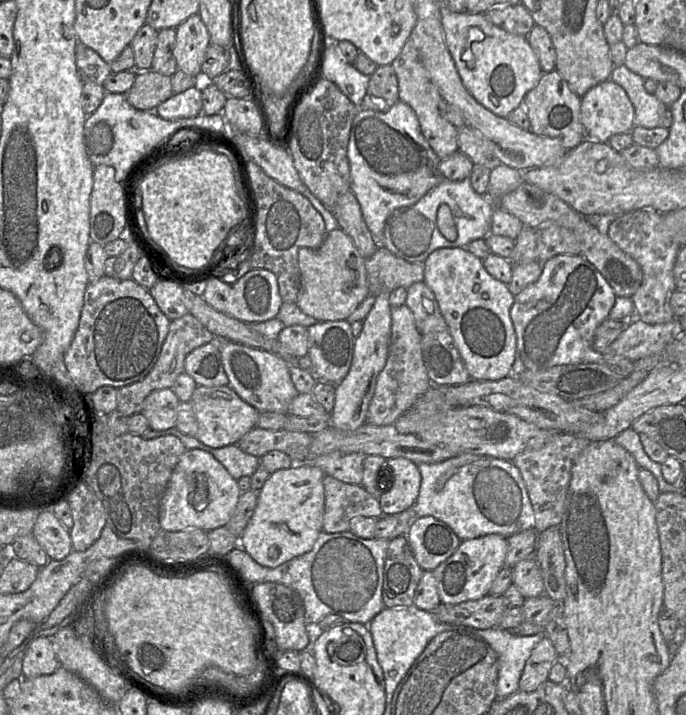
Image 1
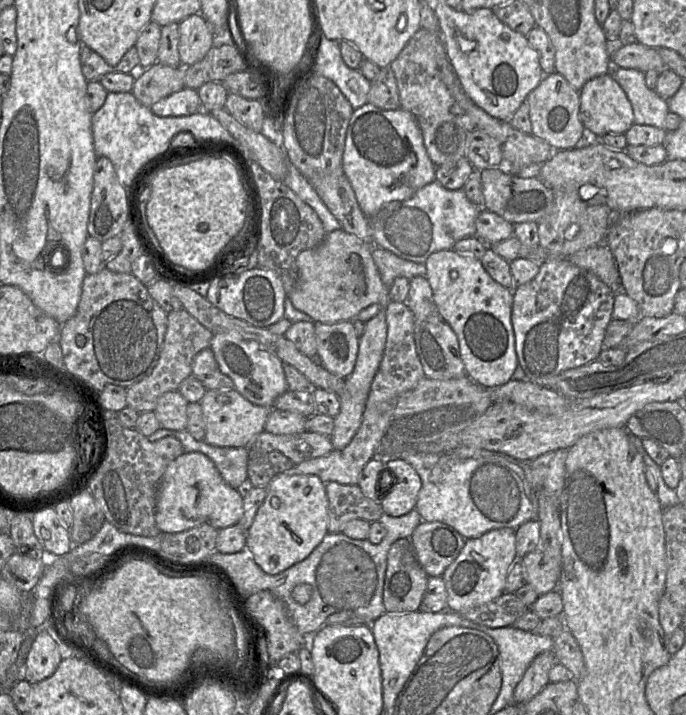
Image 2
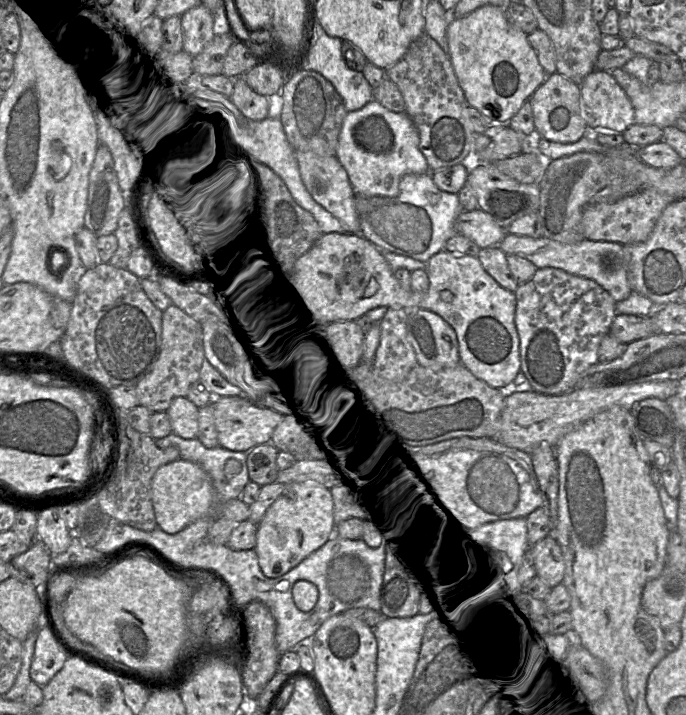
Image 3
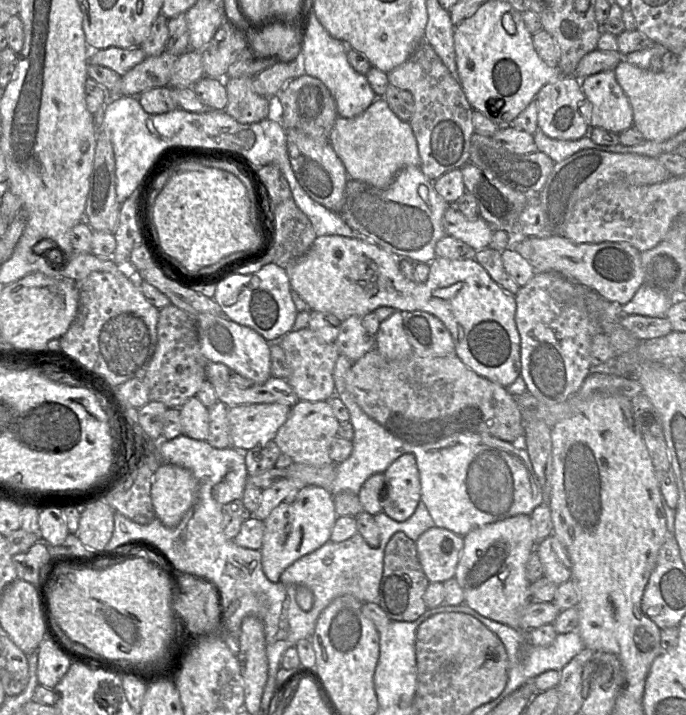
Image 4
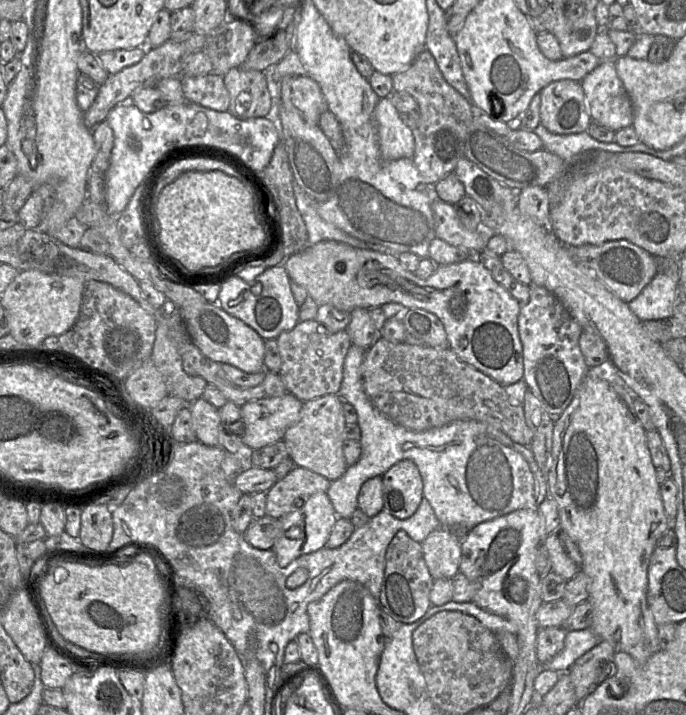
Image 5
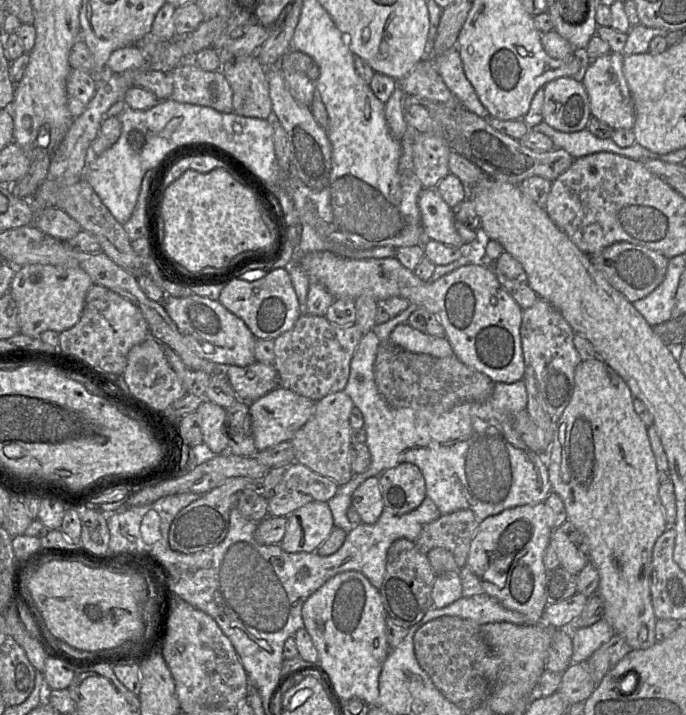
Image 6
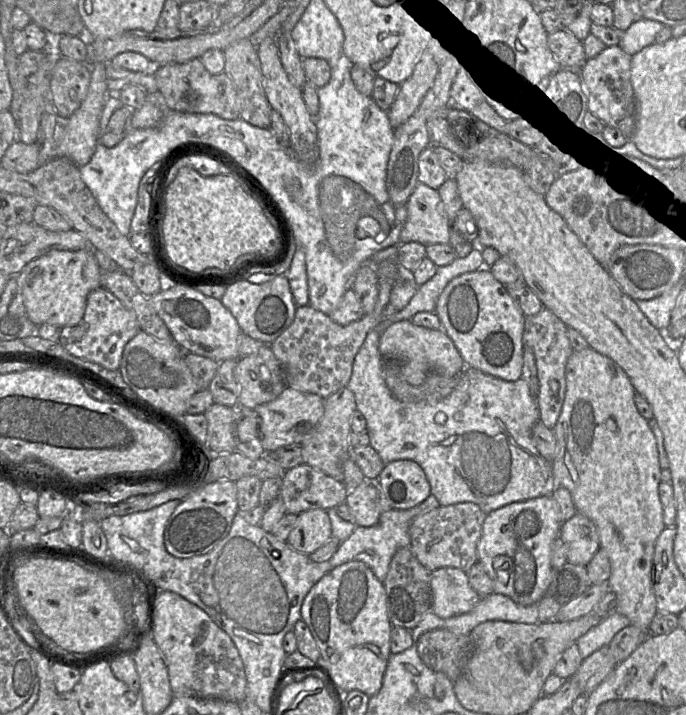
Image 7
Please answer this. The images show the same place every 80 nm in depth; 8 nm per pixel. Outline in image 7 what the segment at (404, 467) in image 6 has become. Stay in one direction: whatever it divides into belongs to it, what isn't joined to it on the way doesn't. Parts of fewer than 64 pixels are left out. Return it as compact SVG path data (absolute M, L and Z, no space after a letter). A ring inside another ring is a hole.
M396 460L385 465L376 479L385 509L408 510L430 494L430 484L421 466L413 460Z

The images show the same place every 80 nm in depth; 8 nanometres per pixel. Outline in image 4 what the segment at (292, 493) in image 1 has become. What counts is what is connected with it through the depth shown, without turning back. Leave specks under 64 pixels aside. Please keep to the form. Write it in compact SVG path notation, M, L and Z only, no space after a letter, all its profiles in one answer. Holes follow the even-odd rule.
M305 486L292 502L280 503L264 520L265 532L260 551L266 577L272 582L279 581L288 566L328 542L337 518L333 494L322 487Z

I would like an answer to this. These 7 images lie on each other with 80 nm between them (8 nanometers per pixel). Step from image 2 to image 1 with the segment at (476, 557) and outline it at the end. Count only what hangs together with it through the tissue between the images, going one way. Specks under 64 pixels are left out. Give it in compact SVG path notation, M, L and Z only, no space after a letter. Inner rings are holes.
M498 534L461 541L455 552L432 571L441 603L460 604L488 595L492 582L505 567L506 553L507 538Z

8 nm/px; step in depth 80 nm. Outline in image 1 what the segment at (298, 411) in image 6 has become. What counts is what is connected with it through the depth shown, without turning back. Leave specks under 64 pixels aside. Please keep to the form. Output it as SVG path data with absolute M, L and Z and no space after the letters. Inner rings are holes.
M197 386L191 398L197 419L198 430L195 438L211 448L236 444L246 433L256 427L259 411L242 400L228 386Z

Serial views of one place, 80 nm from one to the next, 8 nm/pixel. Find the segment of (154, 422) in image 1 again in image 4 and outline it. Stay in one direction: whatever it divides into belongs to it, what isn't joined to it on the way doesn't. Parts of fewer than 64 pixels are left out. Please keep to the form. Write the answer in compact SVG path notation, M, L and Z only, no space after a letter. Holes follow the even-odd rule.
M194 396L188 399L179 409L182 434L195 440L206 440L209 433L208 408Z

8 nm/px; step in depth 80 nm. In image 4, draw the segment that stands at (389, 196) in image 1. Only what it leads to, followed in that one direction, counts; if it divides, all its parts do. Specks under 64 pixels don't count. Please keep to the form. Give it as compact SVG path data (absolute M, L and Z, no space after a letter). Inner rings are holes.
M382 97L375 99L358 116L338 116L331 130L329 143L342 161L350 179L379 189L390 186L403 168L419 167L421 163L417 140L410 123L399 119Z

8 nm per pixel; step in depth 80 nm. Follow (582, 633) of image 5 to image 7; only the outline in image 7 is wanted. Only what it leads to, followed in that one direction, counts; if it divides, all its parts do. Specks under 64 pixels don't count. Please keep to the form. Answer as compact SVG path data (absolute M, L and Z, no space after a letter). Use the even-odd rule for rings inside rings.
M617 612L603 618L598 625L577 639L576 644L581 657L585 659L602 646L608 645L614 636L628 625L629 619Z

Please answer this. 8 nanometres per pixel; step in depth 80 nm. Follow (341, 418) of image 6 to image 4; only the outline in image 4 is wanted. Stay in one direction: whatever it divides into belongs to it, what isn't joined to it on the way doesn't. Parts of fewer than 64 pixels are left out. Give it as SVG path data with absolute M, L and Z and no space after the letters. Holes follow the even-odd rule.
M299 401L291 407L286 422L278 429L273 441L281 453L295 463L316 467L333 464L329 453L333 440L338 437L339 424L328 401Z

